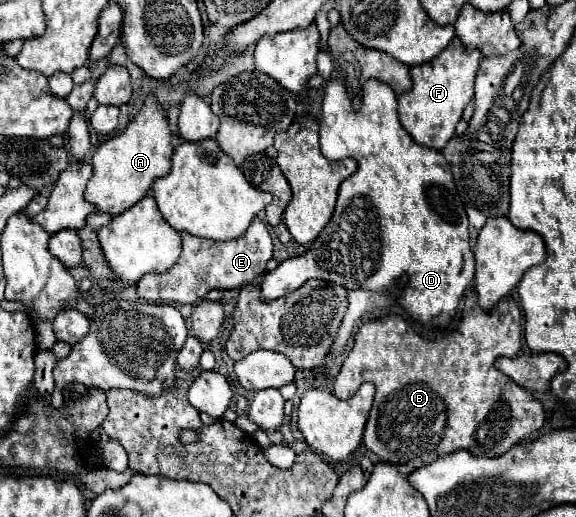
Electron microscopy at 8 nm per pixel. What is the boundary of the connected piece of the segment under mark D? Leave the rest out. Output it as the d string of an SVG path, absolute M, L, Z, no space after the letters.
M329 80L325 86L323 108L321 108L321 150L329 160L355 158L359 168L353 176L341 183L335 214L323 228L319 238L301 256L283 260L273 272L267 272L261 282L261 300L271 302L287 296L291 290L305 284L309 278L321 278L325 282L337 282L347 290L369 288L369 290L391 290L401 276L407 276L407 290L395 290L401 306L421 324L447 326L457 312L459 298L465 288L473 282L475 260L469 250L467 214L457 196L453 174L449 164L441 158L443 154L425 148L409 136L397 116L397 96L393 88L381 84L381 80L369 80L359 90L361 108L353 106L353 98L345 86L345 80Z

